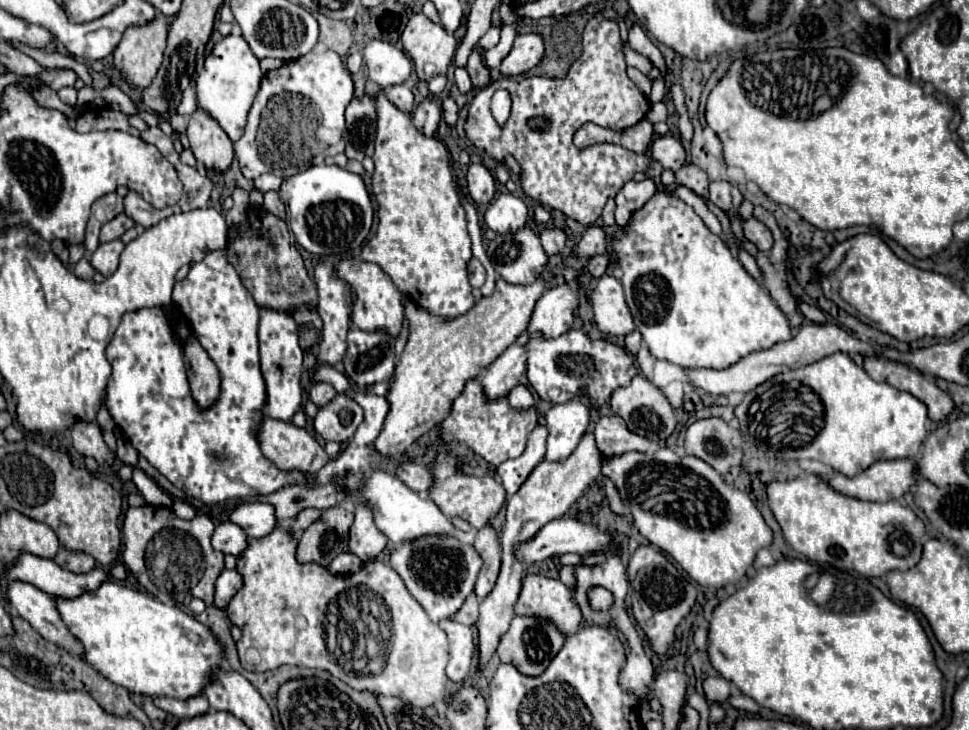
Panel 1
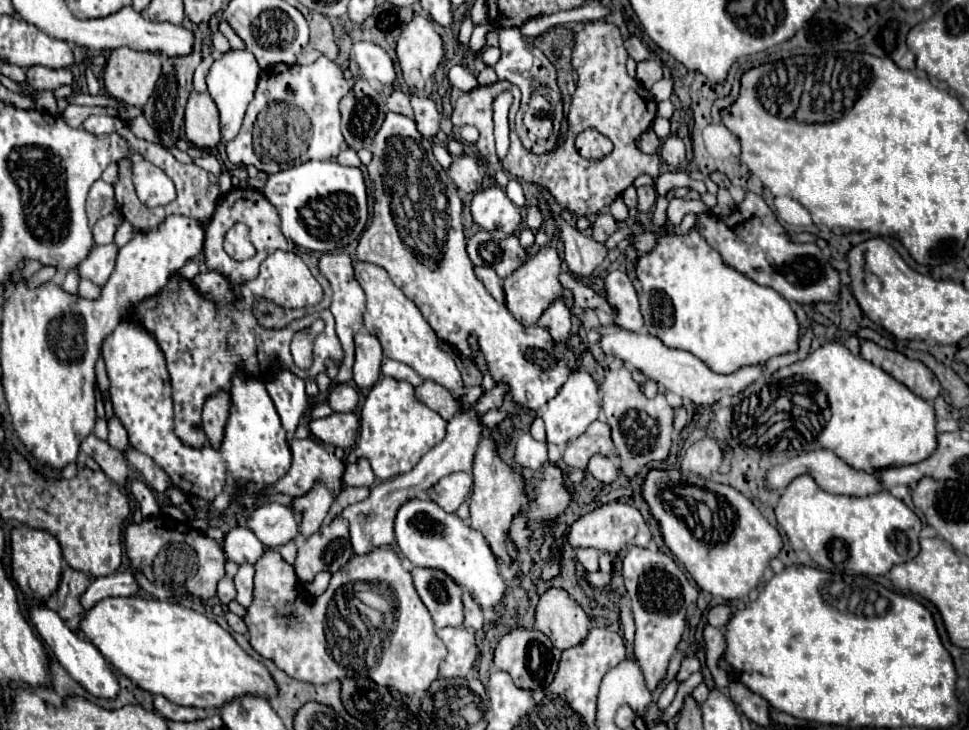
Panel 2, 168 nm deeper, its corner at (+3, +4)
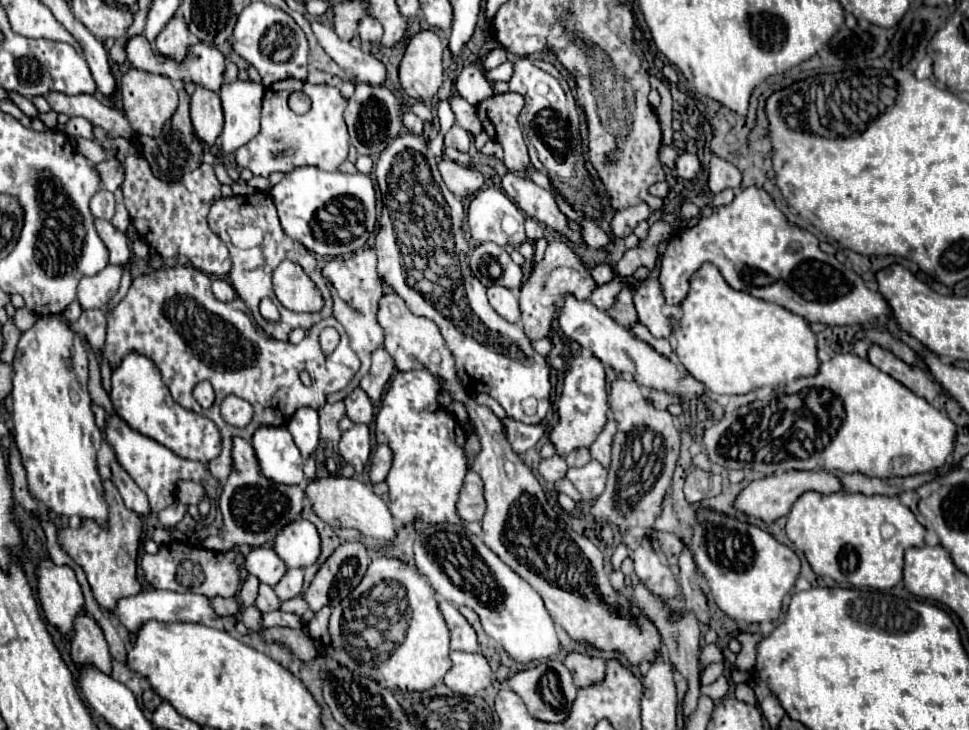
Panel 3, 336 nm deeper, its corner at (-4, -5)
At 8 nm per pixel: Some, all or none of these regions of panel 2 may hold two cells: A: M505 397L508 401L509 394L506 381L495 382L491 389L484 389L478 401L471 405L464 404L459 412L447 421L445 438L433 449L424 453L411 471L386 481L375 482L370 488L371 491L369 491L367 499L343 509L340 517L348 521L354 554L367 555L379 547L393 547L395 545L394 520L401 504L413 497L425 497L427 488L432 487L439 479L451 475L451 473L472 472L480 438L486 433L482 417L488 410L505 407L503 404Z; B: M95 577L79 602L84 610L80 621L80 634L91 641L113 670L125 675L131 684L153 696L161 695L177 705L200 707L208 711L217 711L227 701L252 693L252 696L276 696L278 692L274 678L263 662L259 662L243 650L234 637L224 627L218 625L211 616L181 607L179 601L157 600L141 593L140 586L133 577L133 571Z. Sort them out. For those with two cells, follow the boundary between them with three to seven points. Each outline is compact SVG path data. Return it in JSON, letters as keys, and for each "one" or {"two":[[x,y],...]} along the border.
{"A":"one","B":{"two":[[141,594],[107,596],[84,610]]}}

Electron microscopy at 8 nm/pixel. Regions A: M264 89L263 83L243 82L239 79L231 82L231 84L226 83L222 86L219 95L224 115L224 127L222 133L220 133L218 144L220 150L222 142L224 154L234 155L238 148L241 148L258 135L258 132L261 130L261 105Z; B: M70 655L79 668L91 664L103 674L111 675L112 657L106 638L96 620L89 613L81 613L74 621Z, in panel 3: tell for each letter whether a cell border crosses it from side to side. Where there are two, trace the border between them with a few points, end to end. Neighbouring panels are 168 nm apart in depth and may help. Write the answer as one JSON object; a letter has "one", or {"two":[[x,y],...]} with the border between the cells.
{"A":"one","B":"one"}

